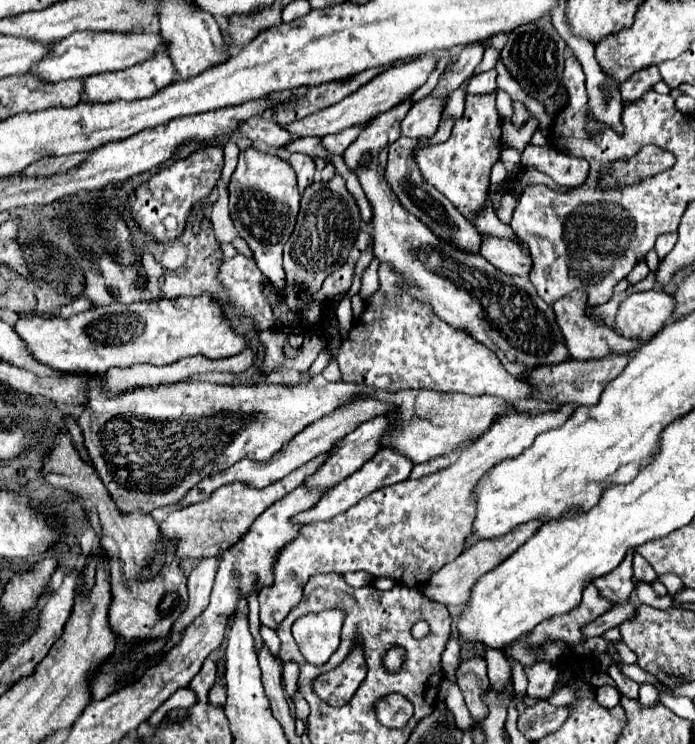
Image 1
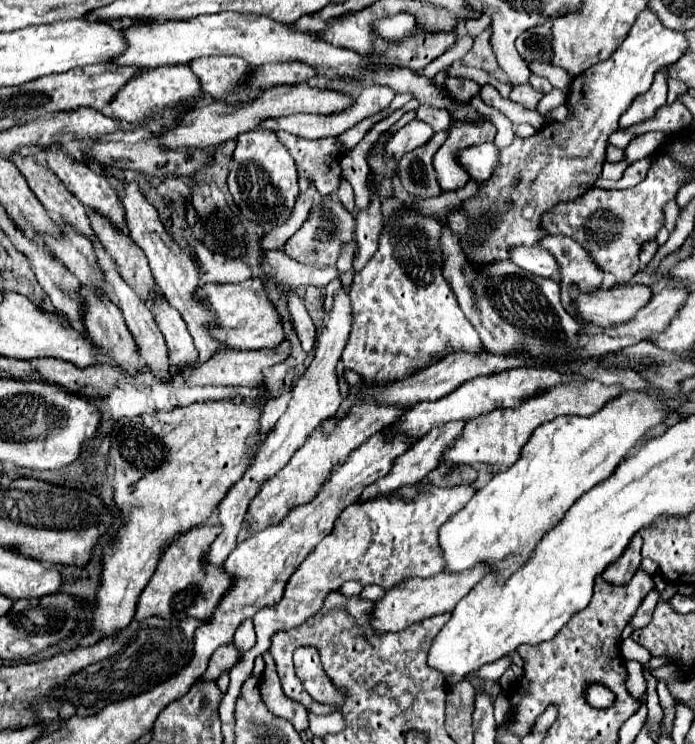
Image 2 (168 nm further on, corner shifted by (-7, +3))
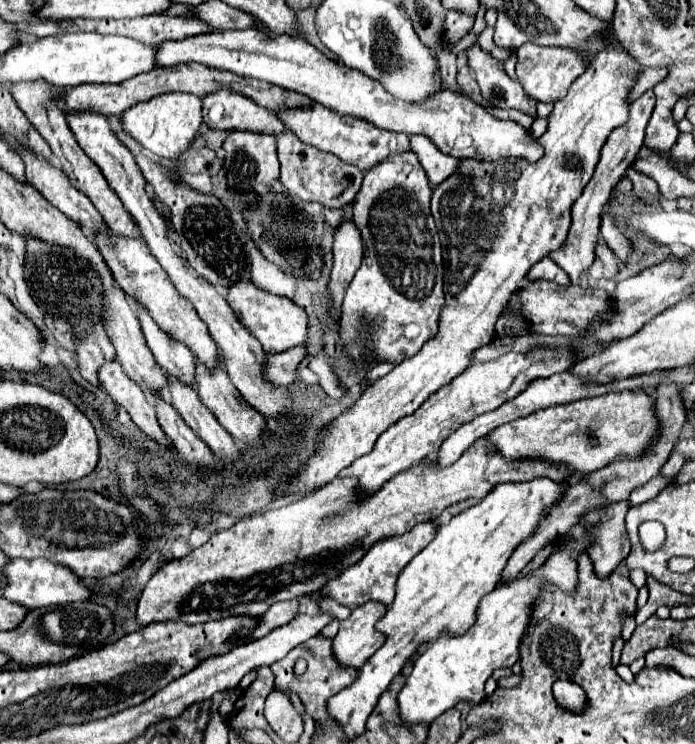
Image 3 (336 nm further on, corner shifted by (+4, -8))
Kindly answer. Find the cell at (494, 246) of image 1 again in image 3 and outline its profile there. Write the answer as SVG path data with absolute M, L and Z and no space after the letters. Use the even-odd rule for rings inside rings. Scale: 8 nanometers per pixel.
M540 259L540 263L536 263L536 267L532 267L532 271L528 271L526 275L528 281L538 281L538 279L544 279L544 281L554 281L558 285L568 285L570 279L568 275L564 275L564 271L552 263L552 259Z

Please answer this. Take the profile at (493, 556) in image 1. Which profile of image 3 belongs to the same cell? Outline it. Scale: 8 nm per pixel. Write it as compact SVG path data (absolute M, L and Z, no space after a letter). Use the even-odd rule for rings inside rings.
M368 601L356 607L346 621L340 621L332 651L342 665L358 669L384 645L384 635L376 629L376 621L386 615L386 609L384 603Z

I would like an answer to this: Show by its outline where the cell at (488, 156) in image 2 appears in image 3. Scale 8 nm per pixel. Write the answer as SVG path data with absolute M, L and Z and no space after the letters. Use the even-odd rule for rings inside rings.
M410 135L410 143L412 143L412 151L418 155L420 165L424 167L424 171L428 175L428 181L432 185L438 185L438 183L446 181L452 173L458 171L456 165L460 165L462 159L444 155L428 137Z

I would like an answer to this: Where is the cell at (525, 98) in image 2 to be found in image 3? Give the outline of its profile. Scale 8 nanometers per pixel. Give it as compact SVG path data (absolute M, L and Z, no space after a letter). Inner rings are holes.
M478 45L468 49L468 63L474 71L474 77L482 89L482 97L490 107L500 109L520 109L534 119L536 115L536 99L528 99L520 83L514 83L500 67L498 61L482 51Z

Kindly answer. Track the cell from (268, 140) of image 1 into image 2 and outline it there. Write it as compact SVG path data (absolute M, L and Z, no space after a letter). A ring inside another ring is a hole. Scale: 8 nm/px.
M279 132L277 136L291 152L301 178L313 182L321 194L333 194L339 190L343 178L339 162L347 156L347 150L341 148L337 138L327 136L321 140L307 140L291 136L289 132Z

